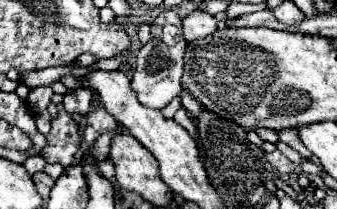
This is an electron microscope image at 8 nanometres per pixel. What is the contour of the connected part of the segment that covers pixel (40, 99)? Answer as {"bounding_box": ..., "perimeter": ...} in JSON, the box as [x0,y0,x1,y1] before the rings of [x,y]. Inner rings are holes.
{"bounding_box":[28,86,53,111],"perimeter":[[[40,86],[30,90],[28,102],[36,111],[42,111],[47,109],[52,96],[53,90],[50,86]]]}

